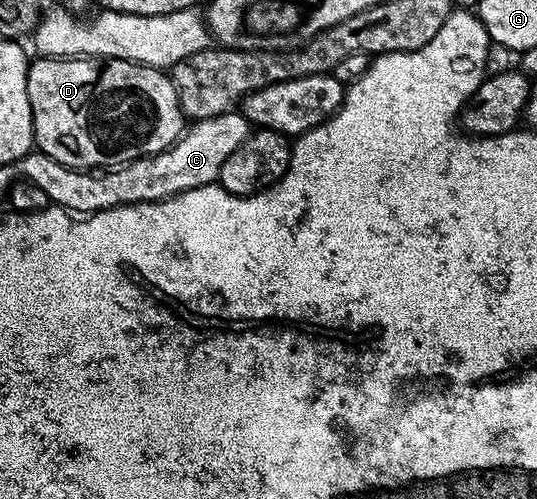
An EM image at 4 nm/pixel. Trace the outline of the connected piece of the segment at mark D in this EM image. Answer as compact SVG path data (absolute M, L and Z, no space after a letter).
M41 56L36 60L30 61L29 74L25 77L25 91L33 109L33 140L36 149L43 151L44 154L55 160L59 160L59 164L78 168L124 166L126 162L134 162L136 158L146 158L149 154L163 152L173 145L186 129L187 119L181 111L181 101L177 95L177 89L172 77L164 69L155 66L144 66L141 62L128 62L122 58L99 58L96 56L83 58L46 58Z

